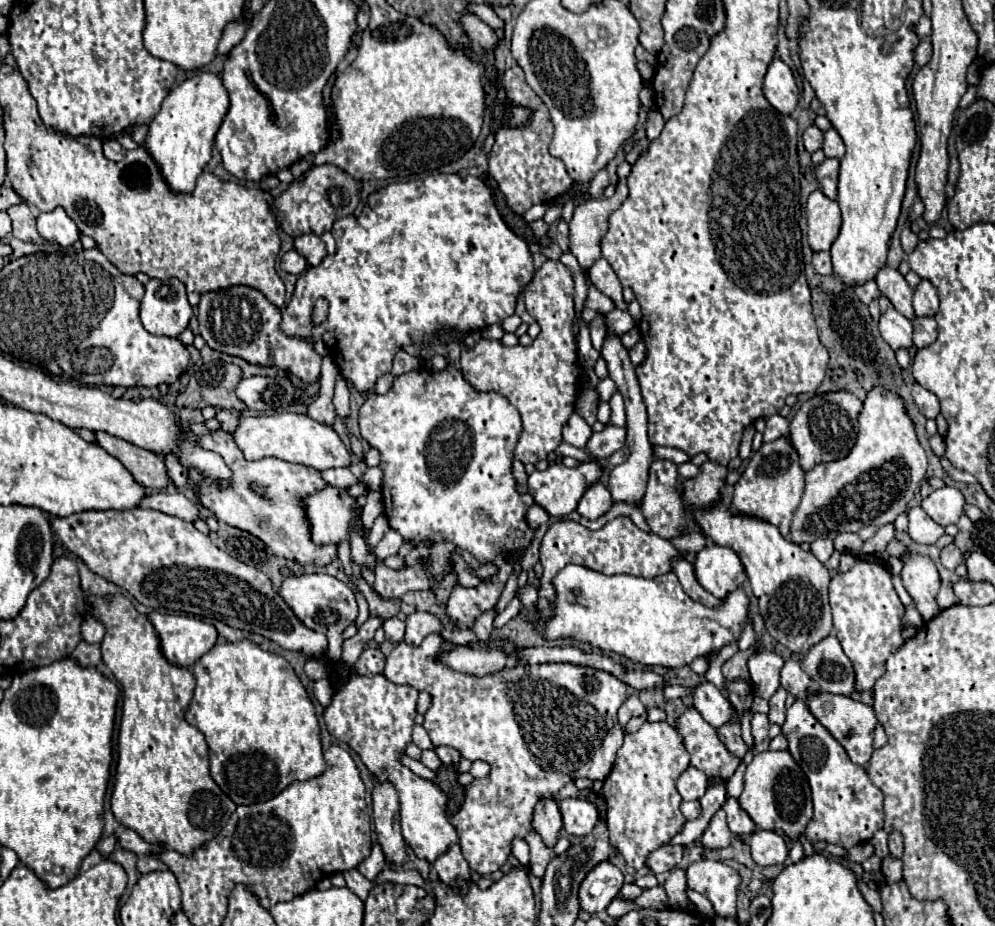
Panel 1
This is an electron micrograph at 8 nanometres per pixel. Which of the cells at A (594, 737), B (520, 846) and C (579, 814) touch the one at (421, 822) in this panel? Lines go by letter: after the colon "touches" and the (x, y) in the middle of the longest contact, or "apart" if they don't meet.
A: touches (400, 684)
B: apart
C: apart

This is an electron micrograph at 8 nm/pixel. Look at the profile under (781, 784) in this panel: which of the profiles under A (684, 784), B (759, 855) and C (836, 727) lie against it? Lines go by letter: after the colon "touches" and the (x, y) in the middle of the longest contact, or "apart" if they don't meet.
A: apart
B: touches (773, 831)
C: apart

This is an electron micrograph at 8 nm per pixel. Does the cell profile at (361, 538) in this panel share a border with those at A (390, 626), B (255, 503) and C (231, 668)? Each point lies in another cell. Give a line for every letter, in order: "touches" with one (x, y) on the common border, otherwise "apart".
A: apart
B: touches (307, 521)
C: apart

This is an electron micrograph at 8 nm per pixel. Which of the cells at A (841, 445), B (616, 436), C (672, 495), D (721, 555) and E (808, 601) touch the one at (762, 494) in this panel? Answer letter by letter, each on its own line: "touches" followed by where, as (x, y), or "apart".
A: touches (797, 451)
B: apart
C: apart
D: apart
E: touches (758, 517)

